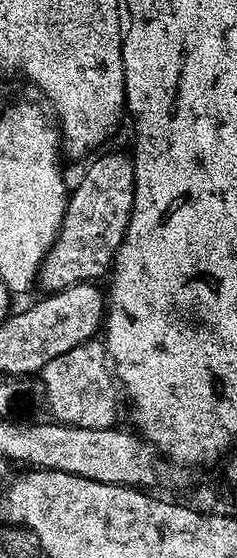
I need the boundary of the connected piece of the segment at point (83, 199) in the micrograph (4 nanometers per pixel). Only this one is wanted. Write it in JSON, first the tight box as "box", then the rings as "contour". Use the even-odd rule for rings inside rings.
{"box":[37,153,134,292],"contour":[[[129,153],[126,154],[102,154],[90,167],[86,170],[86,175],[78,182],[78,187],[71,189],[69,191],[68,197],[66,199],[66,211],[64,212],[64,220],[62,221],[62,226],[58,229],[58,238],[55,240],[54,245],[50,247],[49,252],[44,256],[42,261],[42,267],[38,269],[38,281],[37,285],[39,287],[43,286],[43,291],[53,292],[55,290],[63,290],[68,288],[72,284],[77,282],[89,282],[91,280],[98,280],[98,277],[102,273],[105,275],[107,271],[111,269],[112,263],[114,261],[114,256],[117,254],[120,244],[122,243],[122,238],[126,234],[126,229],[130,223],[130,213],[134,207],[134,159]]]}

